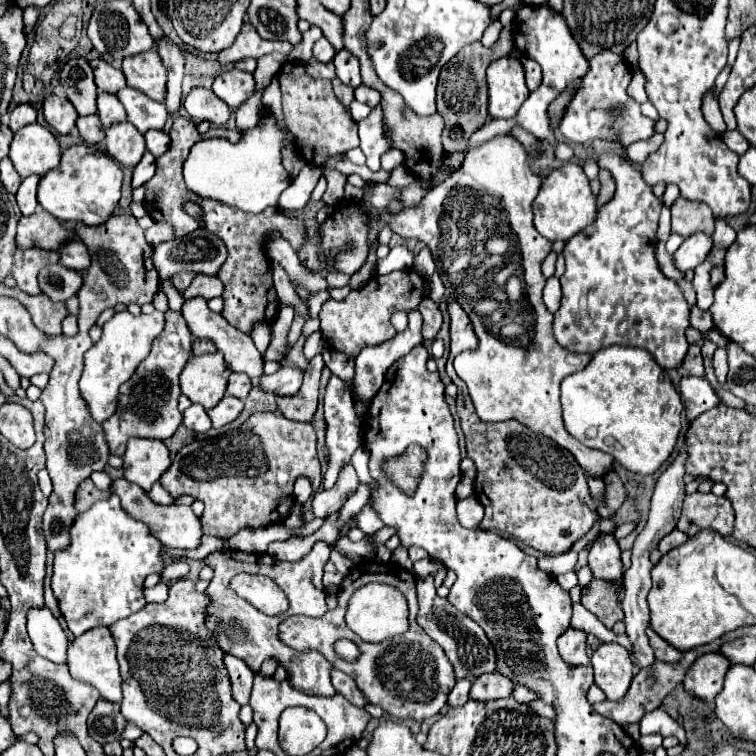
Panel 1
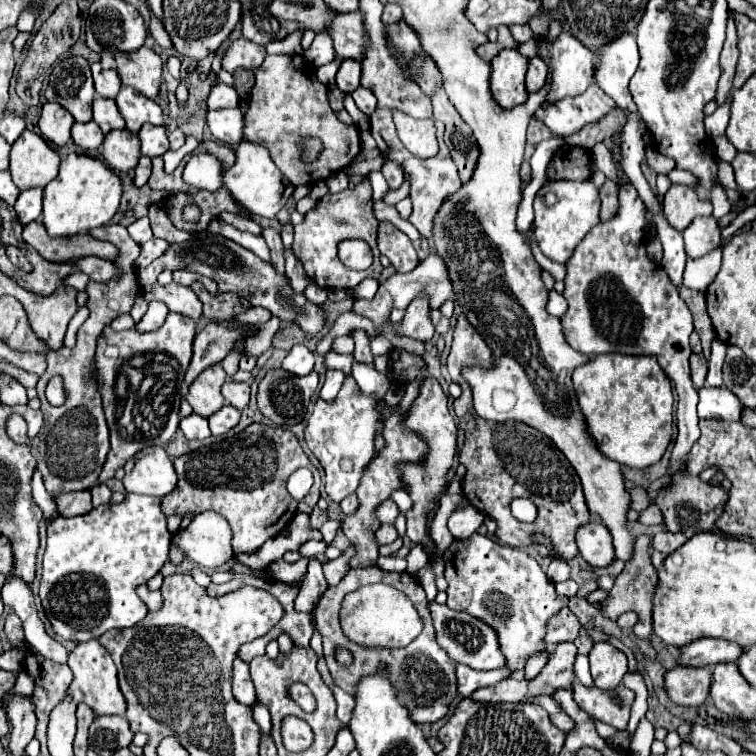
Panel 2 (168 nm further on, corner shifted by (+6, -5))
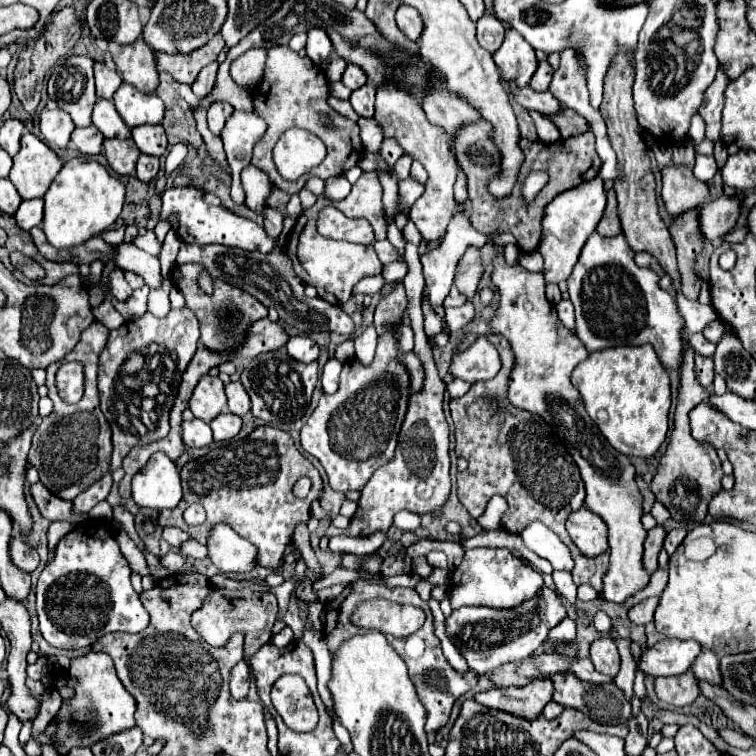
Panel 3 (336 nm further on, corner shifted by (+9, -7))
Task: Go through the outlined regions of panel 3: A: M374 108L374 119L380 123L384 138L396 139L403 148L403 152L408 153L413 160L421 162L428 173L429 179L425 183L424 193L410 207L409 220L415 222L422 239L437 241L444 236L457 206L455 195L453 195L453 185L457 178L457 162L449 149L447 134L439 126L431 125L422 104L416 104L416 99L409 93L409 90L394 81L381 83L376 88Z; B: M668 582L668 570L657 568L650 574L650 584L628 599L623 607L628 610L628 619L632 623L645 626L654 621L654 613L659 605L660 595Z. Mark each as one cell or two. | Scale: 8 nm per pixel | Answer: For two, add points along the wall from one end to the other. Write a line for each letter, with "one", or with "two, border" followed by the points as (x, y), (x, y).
A: one
B: two, border (659, 596), (648, 596), (627, 609)

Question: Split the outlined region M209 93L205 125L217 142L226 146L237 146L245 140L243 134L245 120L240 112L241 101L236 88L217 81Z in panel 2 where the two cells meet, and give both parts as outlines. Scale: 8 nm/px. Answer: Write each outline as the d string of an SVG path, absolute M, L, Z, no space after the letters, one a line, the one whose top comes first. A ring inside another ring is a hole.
M217 81L210 89L207 98L207 106L212 110L222 110L225 108L239 108L241 103L236 88L226 83Z
M208 108L205 116L205 125L217 142L235 147L245 140L243 134L245 120L240 108L225 108L222 110Z

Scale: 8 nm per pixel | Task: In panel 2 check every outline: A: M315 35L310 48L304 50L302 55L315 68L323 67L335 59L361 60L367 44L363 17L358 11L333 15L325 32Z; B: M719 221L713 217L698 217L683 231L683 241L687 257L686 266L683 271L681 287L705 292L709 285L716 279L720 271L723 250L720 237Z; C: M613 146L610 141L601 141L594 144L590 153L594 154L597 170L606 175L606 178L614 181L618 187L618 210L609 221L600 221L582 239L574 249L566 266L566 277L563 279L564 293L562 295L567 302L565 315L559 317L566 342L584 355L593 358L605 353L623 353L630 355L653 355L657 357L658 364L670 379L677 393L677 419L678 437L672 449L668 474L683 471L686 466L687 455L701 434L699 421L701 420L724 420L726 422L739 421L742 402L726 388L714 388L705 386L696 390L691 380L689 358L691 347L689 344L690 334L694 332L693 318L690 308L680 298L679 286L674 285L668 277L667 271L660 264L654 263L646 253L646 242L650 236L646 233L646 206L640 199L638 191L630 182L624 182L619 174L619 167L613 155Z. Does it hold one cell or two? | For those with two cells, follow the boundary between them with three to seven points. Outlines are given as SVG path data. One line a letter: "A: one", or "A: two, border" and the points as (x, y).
A: two, border (324, 32), (330, 37), (337, 58)
B: two, border (721, 245), (710, 250), (700, 258), (687, 260)
C: two, border (697, 390), (696, 413), (700, 420)

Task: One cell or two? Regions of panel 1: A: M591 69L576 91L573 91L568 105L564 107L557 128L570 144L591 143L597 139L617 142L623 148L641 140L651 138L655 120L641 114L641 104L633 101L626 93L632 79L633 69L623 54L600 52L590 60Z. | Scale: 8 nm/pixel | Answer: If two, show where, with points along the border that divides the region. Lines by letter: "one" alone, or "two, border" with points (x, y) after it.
A: one

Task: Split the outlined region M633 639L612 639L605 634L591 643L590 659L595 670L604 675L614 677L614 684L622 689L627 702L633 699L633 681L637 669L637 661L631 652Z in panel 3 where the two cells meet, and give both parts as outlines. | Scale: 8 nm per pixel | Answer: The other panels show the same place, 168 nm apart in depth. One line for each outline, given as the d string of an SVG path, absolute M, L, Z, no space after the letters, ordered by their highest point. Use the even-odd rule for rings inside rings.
M601 634L600 638L591 643L590 648L590 659L595 670L615 678L620 669L620 653L615 639Z
M625 637L624 639L619 638L616 641L620 653L620 669L614 678L614 684L617 685L617 688L622 689L627 702L633 699L633 681L635 679L635 669L637 669L637 661L635 661L635 657L633 657L633 653L631 652L631 643L633 641L629 637Z

